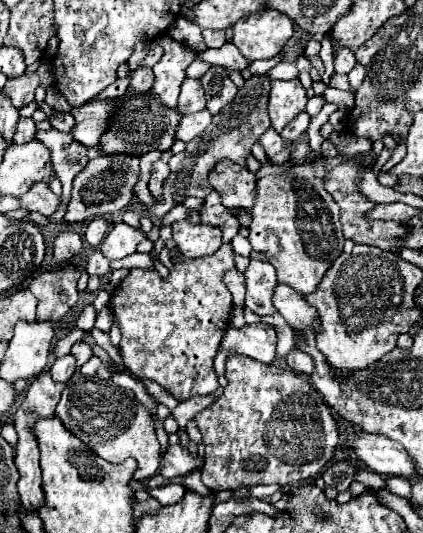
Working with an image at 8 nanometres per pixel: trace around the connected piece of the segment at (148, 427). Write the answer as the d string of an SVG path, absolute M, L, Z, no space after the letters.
M75 372L65 386L61 400L57 402L57 418L73 436L77 436L103 460L117 464L131 456L139 462L143 480L159 472L161 444L155 434L155 420L143 408L143 404L135 400L131 390L115 386L109 380L101 380L99 376L85 376Z

